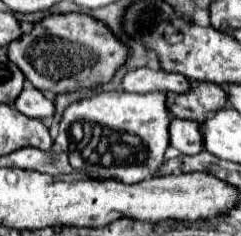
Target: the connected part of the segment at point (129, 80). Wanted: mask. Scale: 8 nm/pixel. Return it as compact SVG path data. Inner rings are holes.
M135 68L127 70L121 80L121 88L125 92L187 92L191 88L189 80L183 74L151 70L151 68Z

